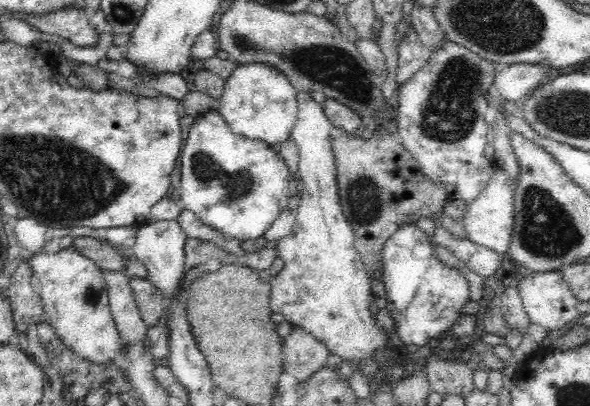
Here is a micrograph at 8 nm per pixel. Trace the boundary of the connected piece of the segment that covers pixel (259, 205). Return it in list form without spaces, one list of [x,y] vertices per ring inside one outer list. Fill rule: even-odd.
[[[207,108],[195,117],[189,126],[187,142],[180,152],[181,195],[178,203],[193,211],[205,225],[220,231],[223,235],[241,242],[259,239],[287,208],[287,201],[291,197],[291,172],[283,156],[273,151],[271,146],[261,139],[235,134],[217,108]]]

